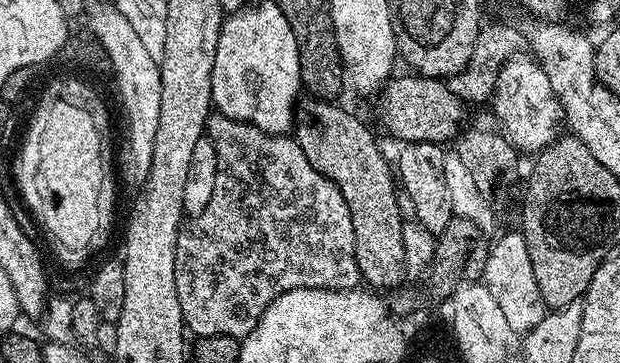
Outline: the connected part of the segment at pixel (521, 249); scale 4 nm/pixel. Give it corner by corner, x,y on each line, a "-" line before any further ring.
520,231
506,233
498,242
490,245
488,263
484,267
481,280
492,291
500,312
506,322
512,326
512,331
524,335
540,323
547,315
548,308
540,295
539,284
536,283
535,272
532,271
532,258
528,256
528,243

